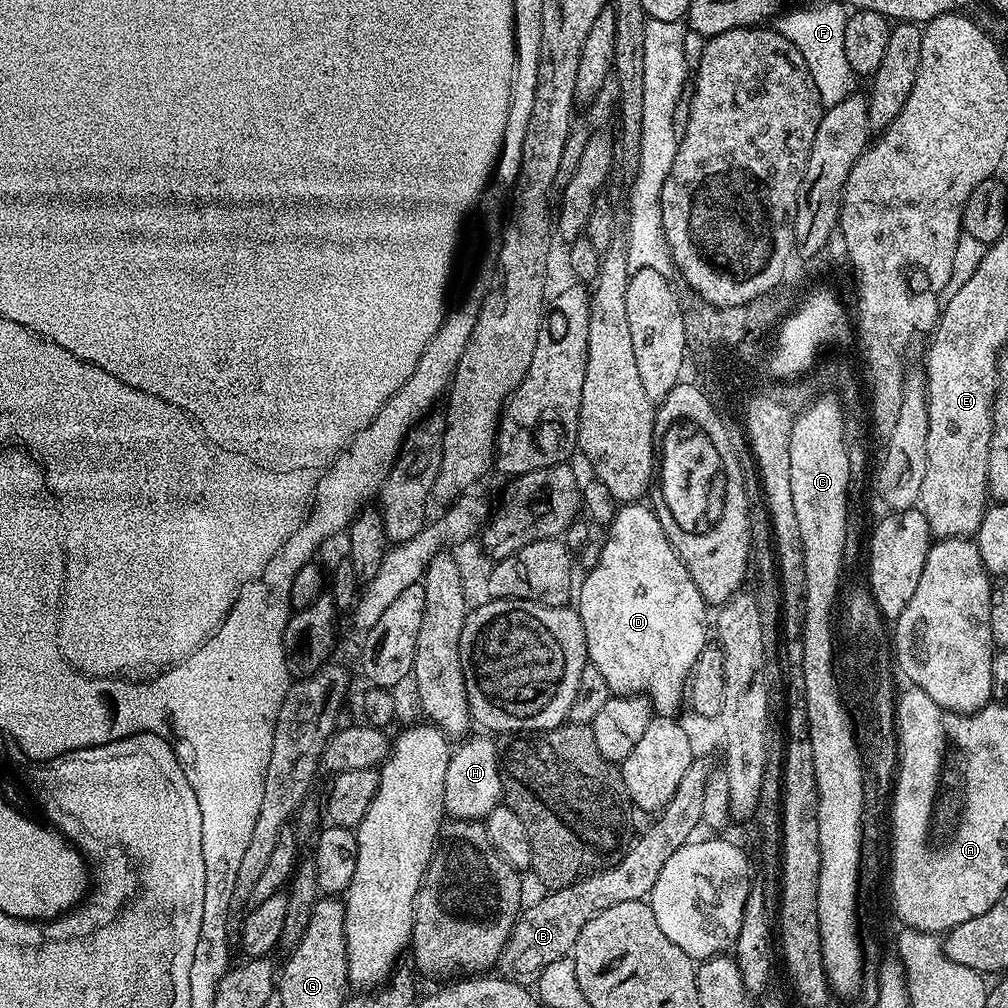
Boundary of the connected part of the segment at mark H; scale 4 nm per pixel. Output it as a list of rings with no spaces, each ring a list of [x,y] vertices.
[[[469,735],[451,749],[446,766],[444,810],[453,820],[483,821],[501,803],[504,787],[500,781],[500,758],[491,735]]]

